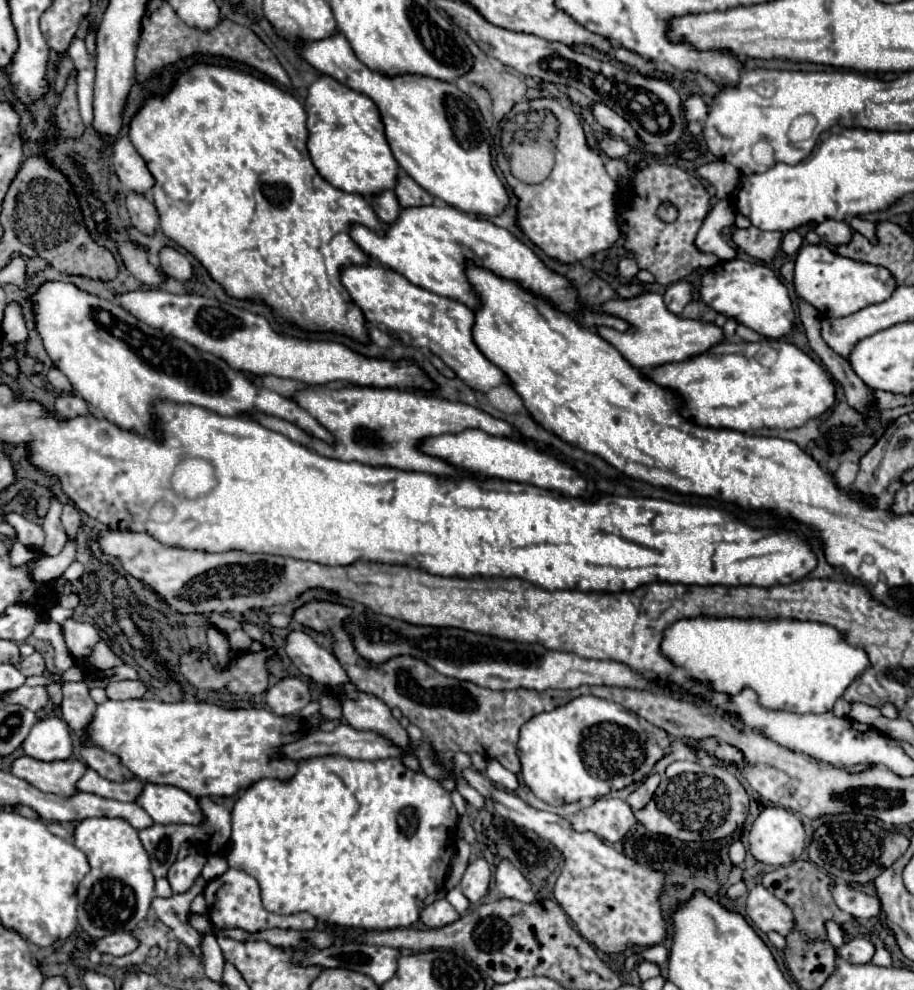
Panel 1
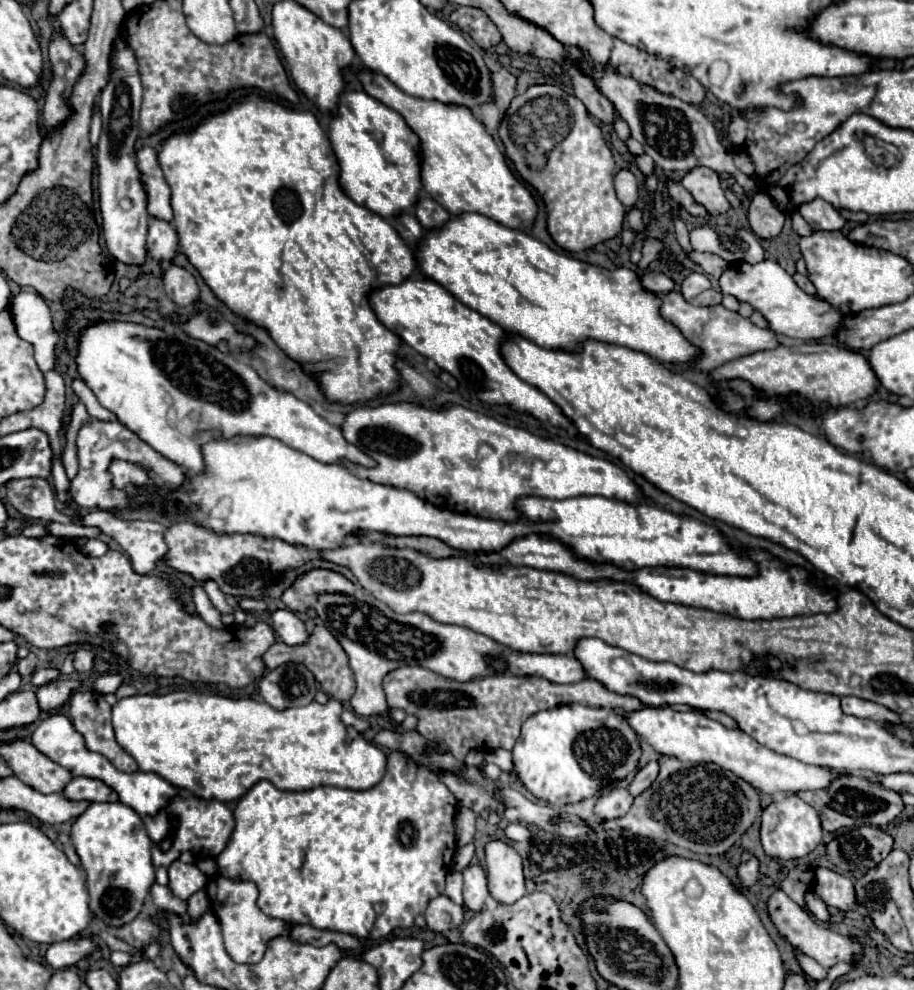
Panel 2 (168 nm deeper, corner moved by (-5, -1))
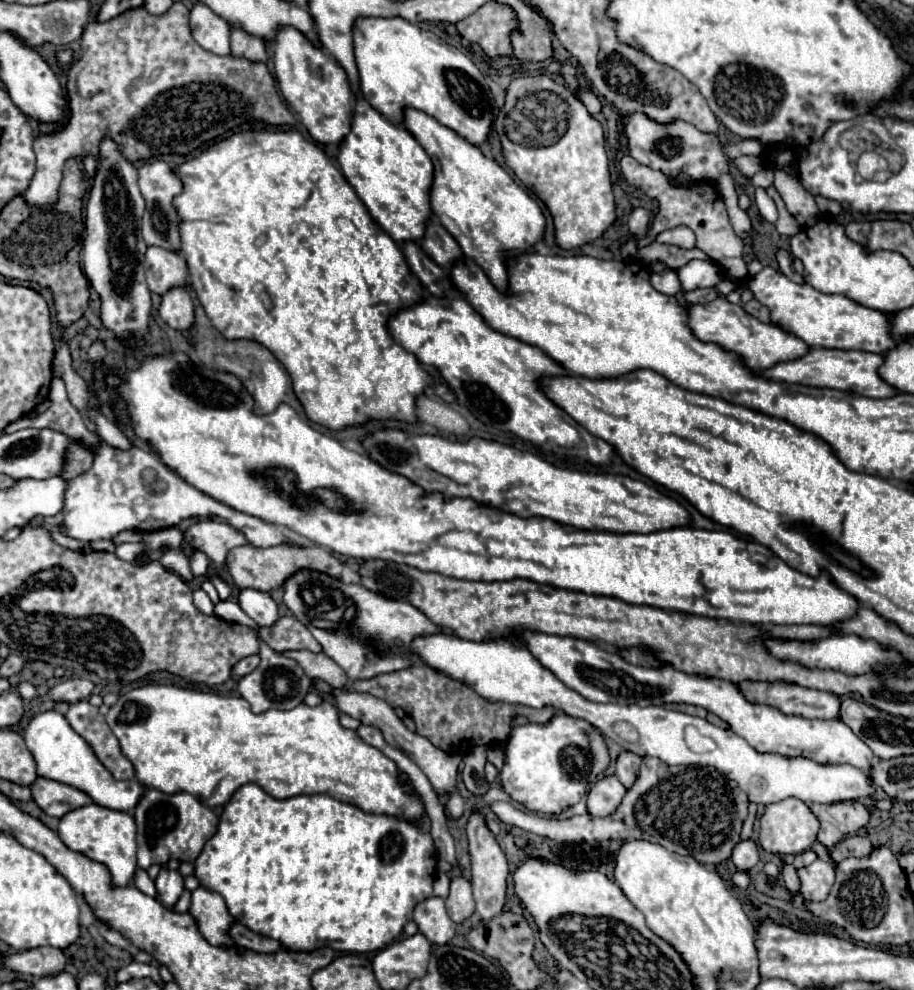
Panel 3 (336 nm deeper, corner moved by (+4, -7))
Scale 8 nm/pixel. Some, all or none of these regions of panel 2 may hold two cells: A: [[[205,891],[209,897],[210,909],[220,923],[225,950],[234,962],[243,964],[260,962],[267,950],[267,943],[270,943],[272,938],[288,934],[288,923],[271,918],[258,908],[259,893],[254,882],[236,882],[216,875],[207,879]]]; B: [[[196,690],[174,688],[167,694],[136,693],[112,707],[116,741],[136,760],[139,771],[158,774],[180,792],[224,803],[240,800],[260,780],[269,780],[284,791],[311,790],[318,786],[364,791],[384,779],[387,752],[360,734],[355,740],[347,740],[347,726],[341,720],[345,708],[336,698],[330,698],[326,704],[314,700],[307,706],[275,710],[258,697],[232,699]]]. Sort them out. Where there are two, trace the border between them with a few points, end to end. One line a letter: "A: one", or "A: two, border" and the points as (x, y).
A: one
B: one

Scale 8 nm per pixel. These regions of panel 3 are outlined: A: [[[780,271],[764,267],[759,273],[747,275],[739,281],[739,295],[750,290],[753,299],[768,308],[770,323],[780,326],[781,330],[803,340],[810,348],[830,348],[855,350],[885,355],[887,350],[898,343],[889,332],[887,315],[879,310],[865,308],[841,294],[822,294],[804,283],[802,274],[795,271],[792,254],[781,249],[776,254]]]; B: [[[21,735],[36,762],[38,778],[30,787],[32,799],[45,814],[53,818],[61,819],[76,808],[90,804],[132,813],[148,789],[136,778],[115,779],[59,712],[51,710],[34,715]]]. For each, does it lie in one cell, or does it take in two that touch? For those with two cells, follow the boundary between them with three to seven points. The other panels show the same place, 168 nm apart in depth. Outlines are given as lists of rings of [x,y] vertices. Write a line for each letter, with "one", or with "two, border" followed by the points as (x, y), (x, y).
A: two, border (780, 271), (789, 279), (797, 283), (804, 283)
B: two, border (38, 777), (47, 777), (73, 785), (81, 789), (94, 803)

